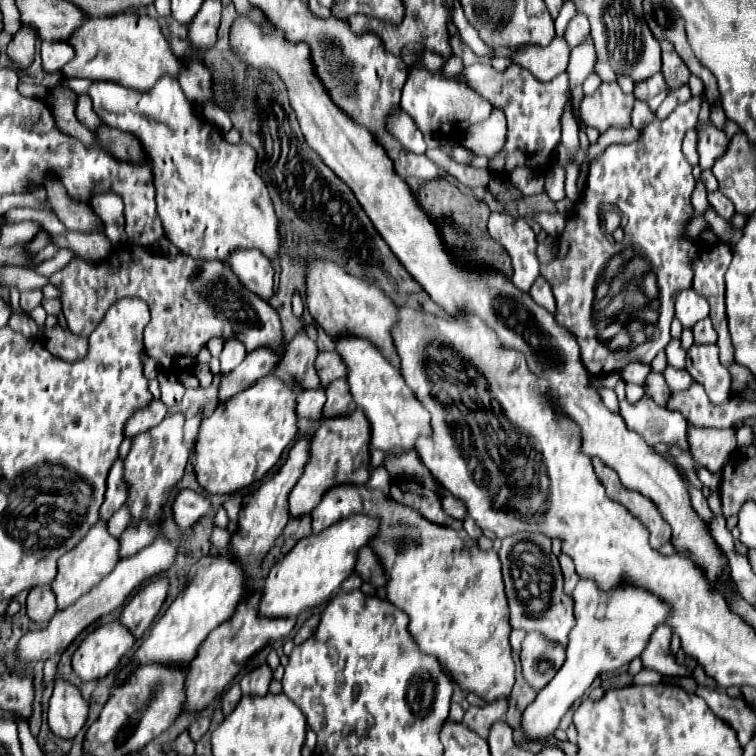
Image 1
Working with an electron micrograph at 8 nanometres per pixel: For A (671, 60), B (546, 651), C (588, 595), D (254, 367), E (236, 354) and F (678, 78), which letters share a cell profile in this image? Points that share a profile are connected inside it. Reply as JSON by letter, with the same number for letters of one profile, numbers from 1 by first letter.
{"A":1,"B":2,"C":3,"D":4,"E":5,"F":1}

